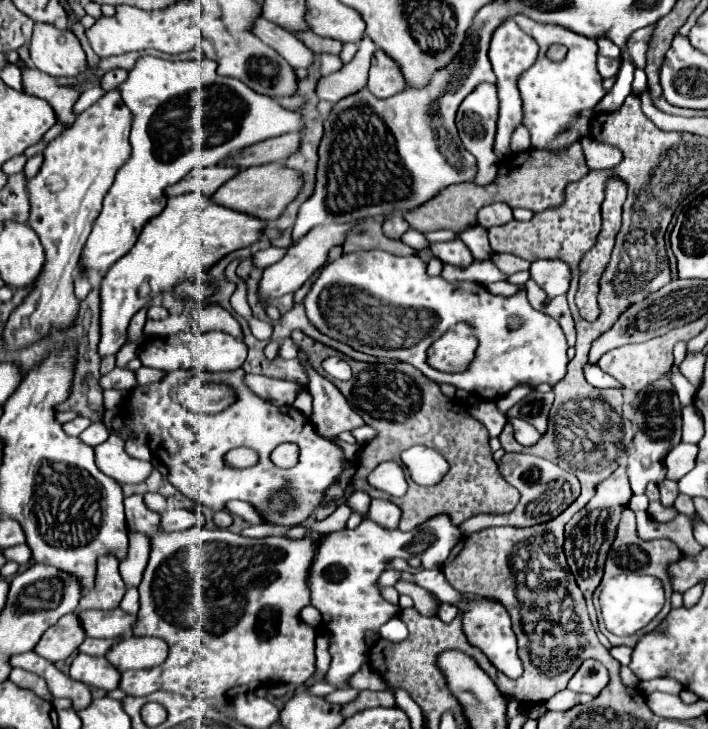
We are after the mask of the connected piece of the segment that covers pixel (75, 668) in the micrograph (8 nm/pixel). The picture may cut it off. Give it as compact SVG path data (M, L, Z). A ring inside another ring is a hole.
M78 654L70 664L70 678L108 692L118 688L120 672L116 672L116 668L112 668L106 658Z

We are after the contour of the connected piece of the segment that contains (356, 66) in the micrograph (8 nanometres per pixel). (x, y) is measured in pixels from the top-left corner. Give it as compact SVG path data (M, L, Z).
M364 36L356 56L348 64L344 64L338 72L324 76L318 82L318 88L316 88L318 98L336 104L344 96L350 96L352 92L360 92L362 88L366 88L370 58L372 58L374 50L376 50L374 42L368 36Z

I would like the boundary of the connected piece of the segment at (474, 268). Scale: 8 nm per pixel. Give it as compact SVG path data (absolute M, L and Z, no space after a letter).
M476 260L468 268L456 268L456 266L446 264L442 278L446 278L446 280L470 280L470 282L478 282L484 286L498 282L498 280L508 280L508 276L504 276L504 272L500 272L492 264L492 260L484 260L484 262Z

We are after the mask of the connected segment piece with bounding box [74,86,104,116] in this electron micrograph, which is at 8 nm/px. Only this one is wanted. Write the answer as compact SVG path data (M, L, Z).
M94 86L94 88L86 90L86 92L76 100L76 104L74 104L74 114L78 116L78 112L84 112L86 108L90 108L100 96L104 96L104 90L102 90L100 86Z

